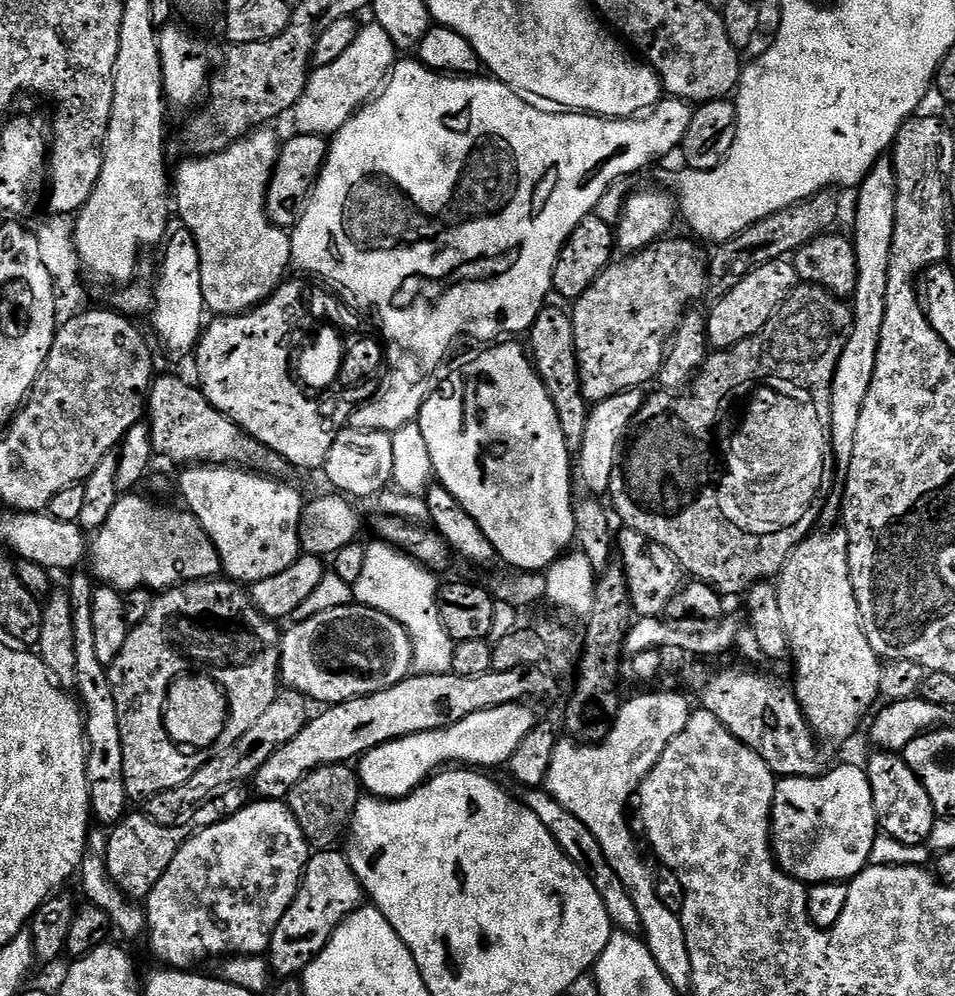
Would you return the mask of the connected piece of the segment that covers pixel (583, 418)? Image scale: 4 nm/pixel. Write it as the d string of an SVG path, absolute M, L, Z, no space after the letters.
M546 306L532 323L530 337L530 359L536 365L536 373L546 386L550 398L554 402L554 410L558 414L558 422L562 426L562 434L566 438L569 449L579 449L582 434L586 434L586 422L590 411L589 401L580 393L578 369L574 359L572 347L572 317L567 311L560 308Z

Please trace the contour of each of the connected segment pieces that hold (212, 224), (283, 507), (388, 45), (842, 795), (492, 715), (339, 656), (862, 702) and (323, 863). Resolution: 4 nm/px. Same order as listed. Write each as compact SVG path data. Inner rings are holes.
M264 126L259 130L253 130L246 136L234 141L228 148L224 148L221 152L215 152L212 156L198 156L195 158L187 158L180 164L180 169L174 172L174 212L180 215L179 223L187 228L193 235L194 242L197 244L198 257L201 258L201 280L202 280L202 298L204 299L205 309L209 313L216 316L237 316L239 312L249 312L251 308L257 308L259 304L270 299L277 288L284 283L287 268L293 267L292 263L292 238L285 229L279 228L277 224L273 224L268 217L268 183L272 180L272 171L276 168L276 158L278 155L278 139L271 132L271 127Z
M201 464L185 467L181 472L184 473L180 476L180 492L188 503L185 504L187 511L196 517L202 530L206 530L214 542L223 571L233 581L251 586L262 578L274 578L274 574L282 574L286 566L300 557L300 516L304 512L306 500L300 497L298 489L291 488L283 479L262 476L239 466Z
M375 22L365 23L354 43L339 58L309 75L306 90L290 113L290 119L296 123L295 131L302 136L331 137L381 91L397 59L394 42L382 26Z
M844 764L841 768L825 771L822 776L786 776L776 781L774 790L774 802L772 803L772 854L776 858L780 869L788 876L794 877L805 886L814 884L835 884L837 882L851 882L856 879L858 873L869 867L868 859L870 850L878 838L878 825L876 811L874 810L874 794L870 790L867 771L856 764Z
M527 703L507 704L478 714L462 718L449 728L403 736L386 742L365 756L359 757L358 775L361 787L380 799L400 799L408 796L415 788L445 766L471 766L476 770L492 770L507 765L508 759L518 750L522 738L538 723L538 716L528 709ZM444 764L444 765L443 765Z
M351 602L338 605L316 613L305 621L293 623L291 627L280 638L280 679L291 691L301 692L309 701L317 700L320 706L341 704L386 690L405 680L413 671L412 643L403 626L394 622L390 614L382 614L364 604Z
M836 526L833 532L805 535L788 555L775 586L778 614L782 614L782 630L786 630L790 661L796 667L796 701L808 719L813 736L821 741L833 740L840 744L855 734L860 719L873 711L872 703L875 700L881 699L879 678L882 669L881 657L870 646L870 638L866 638L862 614L858 610L858 598L850 578L848 536L843 527Z
M316 850L309 855L298 894L294 902L290 902L286 914L282 914L282 922L278 922L270 938L266 959L277 977L299 977L305 966L324 949L326 942L330 942L337 926L365 903L364 887L358 882L347 855L336 851Z

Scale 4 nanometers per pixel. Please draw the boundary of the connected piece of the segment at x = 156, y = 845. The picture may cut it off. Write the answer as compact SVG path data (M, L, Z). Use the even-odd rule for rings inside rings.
M125 815L124 819L107 833L108 849L105 862L109 878L131 901L140 902L152 893L158 878L166 874L174 854L178 854L178 850L184 845L190 832L184 826L167 828L158 826L146 815L132 815Z

